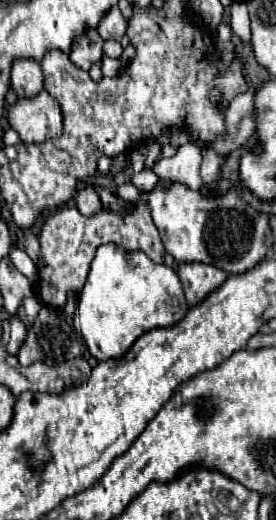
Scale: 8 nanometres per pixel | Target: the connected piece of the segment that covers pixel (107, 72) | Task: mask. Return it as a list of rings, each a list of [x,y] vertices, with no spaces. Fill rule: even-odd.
[[[104,56],[102,58],[102,74],[104,76],[116,76],[118,72],[120,72],[120,60],[116,60],[116,58],[110,58],[110,56]]]

